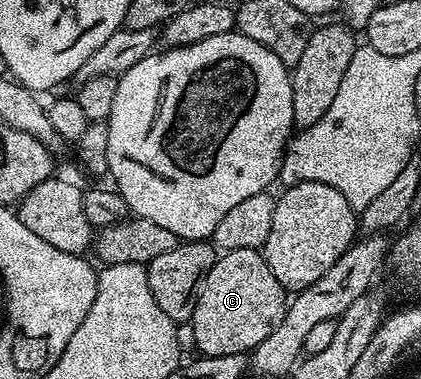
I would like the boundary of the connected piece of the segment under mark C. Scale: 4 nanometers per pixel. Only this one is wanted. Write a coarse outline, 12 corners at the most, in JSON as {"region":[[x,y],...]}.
{"region":[[224,251],[189,321],[205,356],[250,354],[285,318],[262,251]]}

